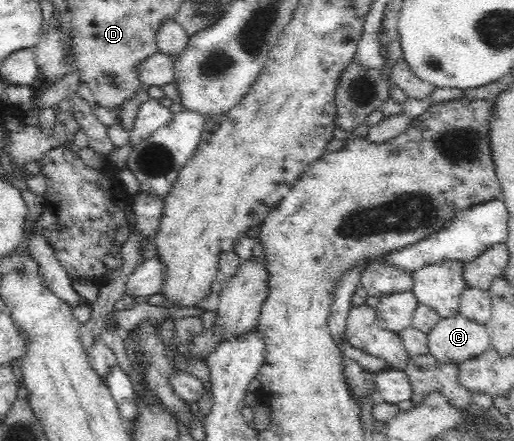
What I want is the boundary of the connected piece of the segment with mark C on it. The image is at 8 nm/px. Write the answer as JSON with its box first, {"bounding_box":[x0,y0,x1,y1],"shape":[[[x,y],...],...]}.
{"bounding_box":[428,313,491,365],"shape":[[[461,313],[453,317],[440,318],[428,333],[428,354],[434,356],[439,363],[453,360],[458,365],[461,361],[479,356],[490,348],[491,338],[487,333],[486,325],[473,321]]]}

